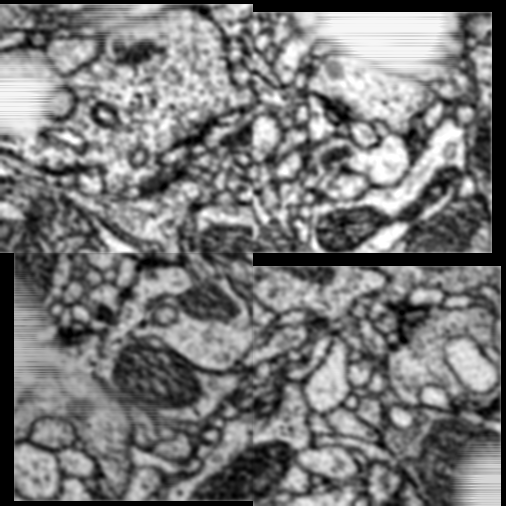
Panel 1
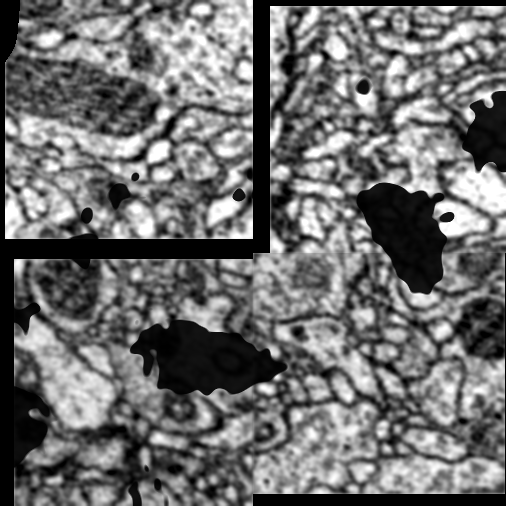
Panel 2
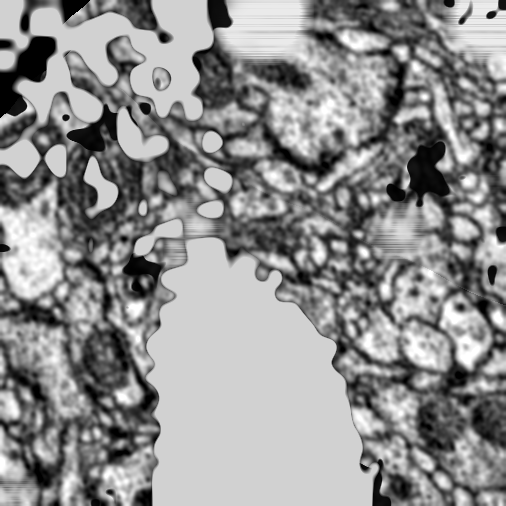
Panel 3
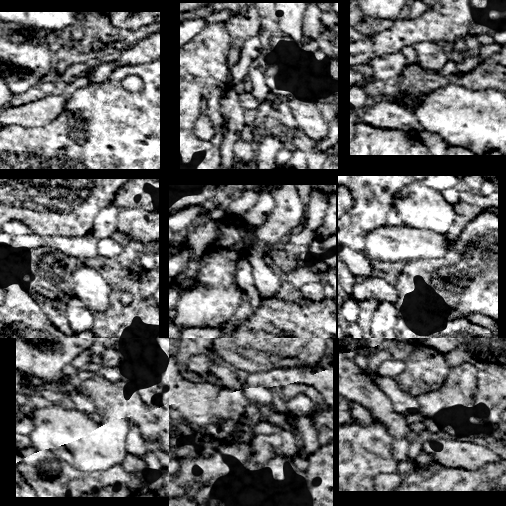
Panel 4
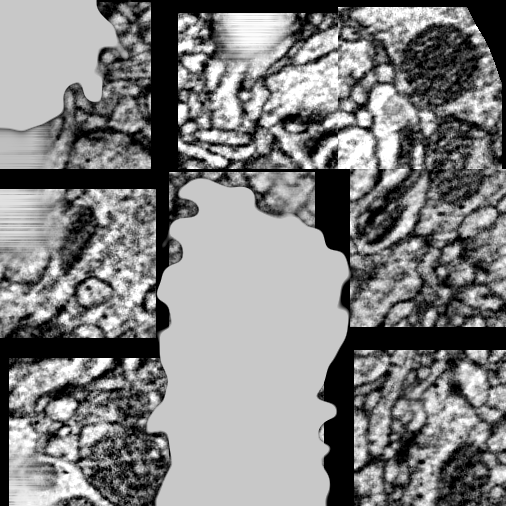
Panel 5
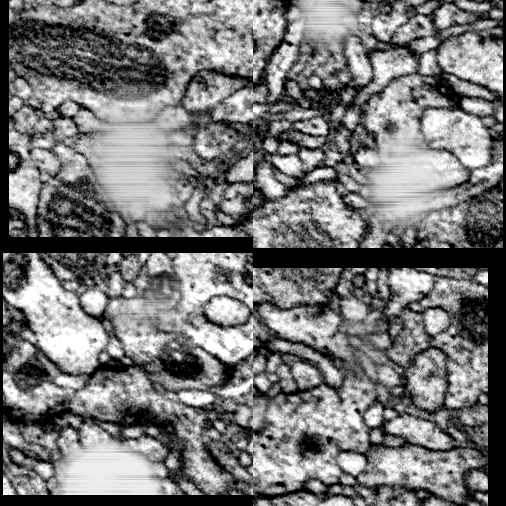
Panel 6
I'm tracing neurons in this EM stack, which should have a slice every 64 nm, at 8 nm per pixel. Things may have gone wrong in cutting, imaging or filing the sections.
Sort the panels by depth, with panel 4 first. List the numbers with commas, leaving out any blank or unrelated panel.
4, 2, 6, 3, 5, 1

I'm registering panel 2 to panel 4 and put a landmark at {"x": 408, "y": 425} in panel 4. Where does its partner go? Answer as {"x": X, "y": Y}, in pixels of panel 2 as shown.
{"x": 392, "y": 413}

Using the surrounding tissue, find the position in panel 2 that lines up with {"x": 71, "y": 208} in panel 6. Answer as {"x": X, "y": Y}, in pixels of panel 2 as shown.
{"x": 69, "y": 265}

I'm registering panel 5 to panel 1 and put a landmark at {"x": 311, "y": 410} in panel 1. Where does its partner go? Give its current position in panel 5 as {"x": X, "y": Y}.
{"x": 464, "y": 406}

